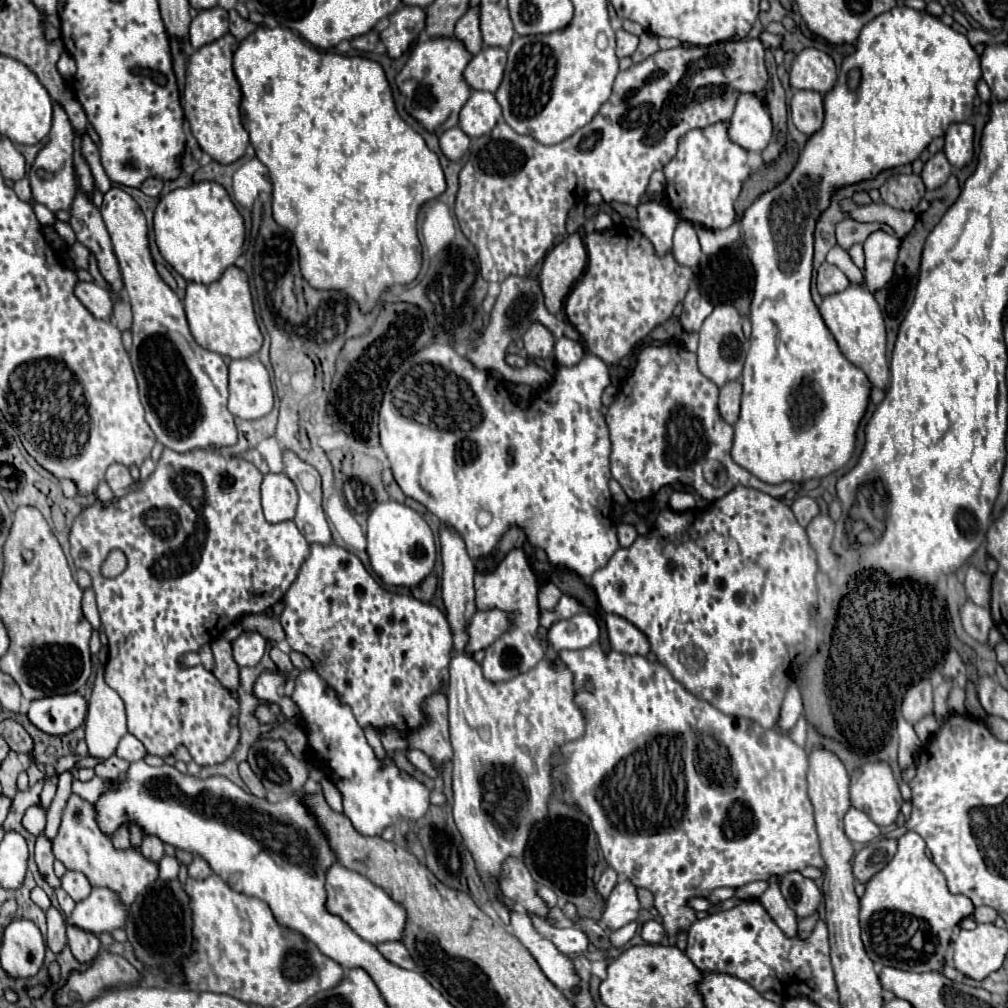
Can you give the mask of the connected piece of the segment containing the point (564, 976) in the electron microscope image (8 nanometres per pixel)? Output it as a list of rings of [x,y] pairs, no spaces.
[[[512,912],[512,930],[514,936],[530,950],[530,954],[540,964],[542,972],[548,976],[548,980],[558,986],[560,990],[572,992],[578,986],[578,976],[574,974],[572,962],[556,950],[554,944],[544,940],[532,926],[526,912]]]

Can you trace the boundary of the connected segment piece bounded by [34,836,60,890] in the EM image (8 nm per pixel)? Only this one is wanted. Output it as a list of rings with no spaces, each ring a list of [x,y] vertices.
[[[38,836],[38,840],[36,840],[36,856],[34,858],[36,858],[36,864],[38,864],[38,870],[40,870],[42,878],[56,890],[60,886],[60,880],[58,880],[58,876],[52,870],[54,856],[52,856],[52,848],[50,846],[52,844],[44,836]]]

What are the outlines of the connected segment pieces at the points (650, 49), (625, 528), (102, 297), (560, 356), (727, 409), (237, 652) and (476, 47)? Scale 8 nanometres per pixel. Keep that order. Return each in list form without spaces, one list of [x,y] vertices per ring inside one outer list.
[[[644,32],[644,34],[640,36],[640,46],[638,46],[636,52],[632,54],[632,60],[638,64],[638,62],[646,60],[648,56],[652,56],[652,54],[656,54],[656,52],[658,52],[658,38],[656,38],[654,34],[650,34],[650,32]]]
[[[628,524],[618,526],[618,540],[620,540],[620,546],[622,548],[632,546],[636,538],[638,538],[638,534],[636,534],[636,528],[634,526],[628,526]]]
[[[78,282],[74,294],[92,312],[94,318],[100,318],[100,320],[110,318],[114,310],[114,300],[106,288],[96,286],[94,282]]]
[[[560,338],[554,344],[554,358],[558,364],[562,366],[574,366],[582,360],[584,356],[584,348],[580,342],[574,342],[570,338]]]
[[[738,380],[726,382],[726,386],[720,388],[718,398],[718,412],[728,422],[734,424],[740,414],[740,396],[742,396],[742,384]]]
[[[242,632],[232,642],[232,652],[238,666],[256,666],[266,652],[266,640],[260,632]]]
[[[470,8],[458,22],[454,36],[464,42],[470,54],[478,54],[482,48],[482,36],[480,36],[480,8]]]

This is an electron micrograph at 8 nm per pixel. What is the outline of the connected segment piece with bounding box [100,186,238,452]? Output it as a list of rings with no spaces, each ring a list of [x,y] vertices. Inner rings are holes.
[[[112,186],[110,192],[104,194],[104,206],[100,212],[112,236],[124,290],[134,312],[134,344],[128,354],[136,372],[140,398],[146,408],[146,422],[154,430],[156,438],[176,452],[236,444],[238,432],[234,416],[226,408],[228,368],[220,354],[196,344],[180,298],[156,272],[148,246],[146,218],[140,206],[122,188]]]

